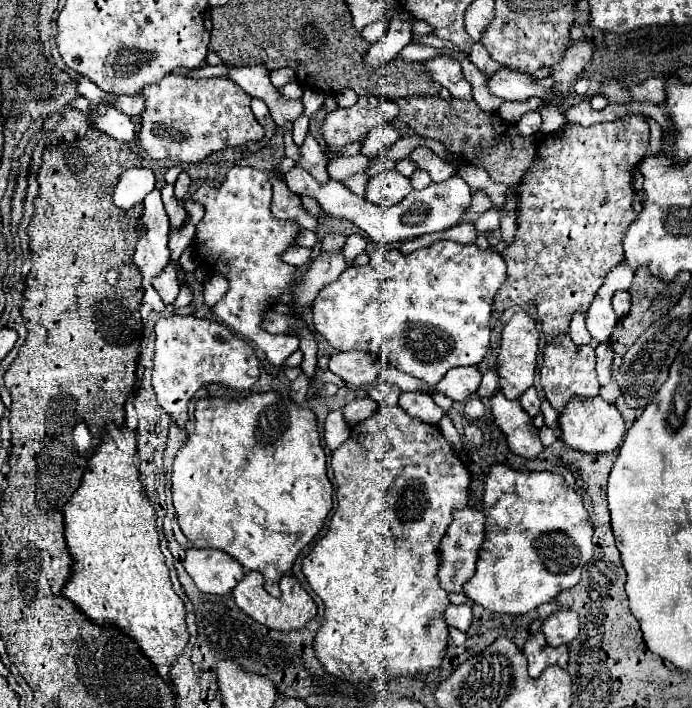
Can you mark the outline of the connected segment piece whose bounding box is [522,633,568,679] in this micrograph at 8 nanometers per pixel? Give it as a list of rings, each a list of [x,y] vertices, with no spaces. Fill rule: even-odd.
[[[542,633],[530,637],[522,651],[528,659],[528,675],[532,679],[538,679],[542,675],[542,671],[550,665],[558,665],[562,669],[566,669],[566,665],[568,665],[568,647],[566,645],[550,647]]]

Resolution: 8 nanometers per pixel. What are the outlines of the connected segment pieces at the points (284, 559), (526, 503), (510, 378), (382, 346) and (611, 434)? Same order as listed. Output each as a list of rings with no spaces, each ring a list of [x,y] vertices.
[[[270,391],[270,393],[262,393],[262,395],[250,395],[250,397],[240,399],[240,401],[200,399],[196,403],[194,417],[196,417],[196,427],[188,435],[186,445],[178,451],[178,455],[174,459],[174,469],[172,469],[172,495],[174,495],[174,507],[176,507],[178,525],[180,525],[182,533],[186,535],[186,539],[196,549],[220,549],[220,551],[228,553],[230,557],[234,557],[236,561],[240,561],[242,567],[262,573],[264,579],[266,579],[266,585],[264,585],[266,591],[272,597],[278,597],[280,595],[278,581],[292,571],[294,559],[298,557],[298,553],[310,541],[314,541],[314,537],[324,527],[326,515],[332,509],[332,485],[330,485],[328,475],[326,475],[326,455],[324,455],[322,447],[320,447],[320,435],[318,435],[318,429],[316,429],[316,415],[306,407],[296,407],[294,403],[288,403],[286,395]]]
[[[500,463],[492,465],[490,467],[490,473],[484,477],[484,517],[486,517],[486,539],[480,547],[480,553],[478,553],[478,565],[476,565],[476,575],[464,585],[464,593],[468,599],[472,599],[476,605],[482,605],[484,609],[490,609],[494,613],[508,613],[508,615],[522,615],[522,613],[528,613],[532,609],[536,609],[538,605],[542,603],[548,603],[552,601],[560,591],[564,589],[570,589],[574,587],[578,581],[580,581],[580,573],[582,573],[582,565],[586,561],[592,559],[592,553],[594,553],[594,545],[592,545],[592,523],[588,519],[588,513],[582,505],[582,499],[576,495],[576,491],[572,487],[566,487],[564,483],[564,477],[562,475],[556,475],[556,473],[520,473],[520,471],[512,471]]]
[[[518,311],[506,323],[506,327],[502,331],[502,339],[500,339],[500,349],[498,349],[498,389],[508,399],[518,399],[528,387],[532,387],[534,369],[536,369],[536,355],[538,355],[536,323],[526,311]]]
[[[440,239],[432,245],[402,255],[398,249],[378,249],[368,265],[348,267],[340,279],[324,287],[314,301],[314,331],[338,351],[363,351],[384,357],[384,365],[410,373],[424,383],[424,393],[432,393],[440,377],[454,367],[476,367],[490,343],[492,299],[506,279],[506,263],[492,249],[480,251],[476,245]]]
[[[592,397],[592,399],[572,399],[568,407],[562,411],[558,425],[562,429],[562,441],[576,451],[582,453],[612,453],[616,451],[626,435],[624,419],[616,405],[606,403],[602,397]]]

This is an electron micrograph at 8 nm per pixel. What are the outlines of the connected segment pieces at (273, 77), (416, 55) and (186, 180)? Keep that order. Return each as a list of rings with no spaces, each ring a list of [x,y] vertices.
[[[276,69],[276,71],[270,73],[270,81],[272,81],[272,85],[274,85],[276,89],[284,87],[286,83],[292,83],[294,79],[296,79],[296,75],[294,75],[292,69]]]
[[[408,45],[408,47],[404,47],[404,51],[400,55],[408,61],[428,61],[428,59],[434,59],[444,53],[442,53],[442,49],[434,49],[434,47],[426,47],[426,45]]]
[[[182,172],[174,185],[174,194],[177,199],[183,199],[184,195],[187,193],[189,186],[191,184],[191,179],[186,172]]]

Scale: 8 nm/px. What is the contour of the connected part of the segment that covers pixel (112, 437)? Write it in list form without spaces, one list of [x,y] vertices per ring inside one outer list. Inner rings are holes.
[[[106,423],[102,443],[88,459],[82,483],[62,511],[66,549],[72,555],[70,577],[62,589],[62,595],[70,603],[74,603],[76,609],[82,611],[92,623],[100,627],[116,627],[132,641],[136,641],[140,651],[144,651],[156,671],[162,673],[162,679],[168,681],[170,669],[188,645],[190,633],[186,629],[186,607],[172,589],[168,567],[158,545],[156,509],[140,481],[134,461],[135,454],[136,435],[126,425],[118,427],[116,423]]]

